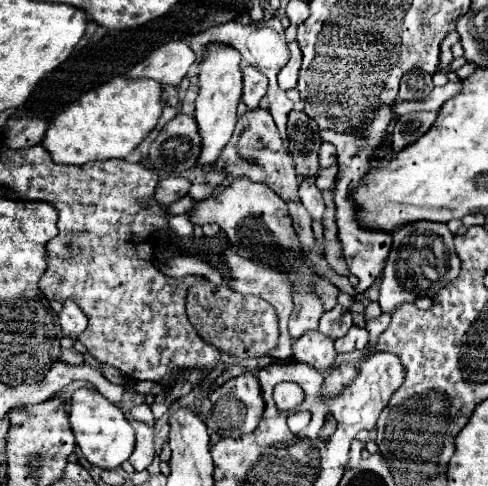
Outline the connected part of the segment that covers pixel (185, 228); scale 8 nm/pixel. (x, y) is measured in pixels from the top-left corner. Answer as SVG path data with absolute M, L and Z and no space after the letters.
M188 214L172 216L169 219L171 231L178 237L192 237L194 226L189 220Z

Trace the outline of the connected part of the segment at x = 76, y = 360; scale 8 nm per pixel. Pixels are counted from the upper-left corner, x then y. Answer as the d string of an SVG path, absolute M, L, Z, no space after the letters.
M63 337L61 342L60 360L67 364L79 365L84 362L84 356L74 349L73 341L68 337Z

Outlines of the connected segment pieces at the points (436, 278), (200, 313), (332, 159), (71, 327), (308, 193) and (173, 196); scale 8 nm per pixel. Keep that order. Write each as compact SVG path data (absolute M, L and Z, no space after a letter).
M418 220L394 228L392 250L386 258L386 266L380 278L380 306L382 312L396 312L400 304L414 302L420 290L446 288L460 274L460 258L454 246L454 234L444 222Z
M212 282L194 284L188 290L186 300L188 320L196 328L204 342L216 346L218 350L240 356L240 358L264 358L278 346L278 316L272 304L256 296L244 296L228 288L226 284L216 286Z
M324 142L324 144L320 146L320 166L322 166L322 168L328 168L328 166L332 166L332 164L336 164L336 148L334 148L332 144Z
M68 300L68 302L64 302L64 308L60 312L60 326L62 326L64 334L80 336L88 328L88 318L80 306L76 306Z
M310 180L300 182L300 200L302 200L304 208L308 210L308 214L310 214L314 220L322 220L322 218L324 218L326 204L324 204L322 192L316 188L314 182L310 182Z
M170 176L166 180L162 180L156 188L156 200L164 206L180 200L182 196L188 194L192 182L188 178L182 178L182 176Z

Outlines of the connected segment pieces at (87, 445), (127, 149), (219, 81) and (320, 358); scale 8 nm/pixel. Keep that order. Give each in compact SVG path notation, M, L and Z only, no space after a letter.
M82 386L72 394L70 426L72 426L72 432L76 436L76 444L80 446L84 458L98 468L114 470L124 460L128 460L128 456L134 450L134 428L132 428L132 424L128 422L124 412L116 404L106 400L96 388Z
M114 76L112 80L82 94L76 102L64 108L50 124L44 136L44 148L58 164L86 164L92 160L126 158L148 136L164 110L162 86L156 80Z
M206 44L202 50L202 62L198 64L198 70L196 70L198 98L196 98L196 112L194 112L194 118L200 128L200 136L202 136L202 154L198 162L202 166L210 166L218 158L220 150L228 144L234 124L238 120L236 106L242 98L240 62L242 62L240 52L228 44Z
M308 330L304 336L294 340L292 354L298 362L308 364L318 372L328 372L338 356L334 348L334 340L318 330Z

